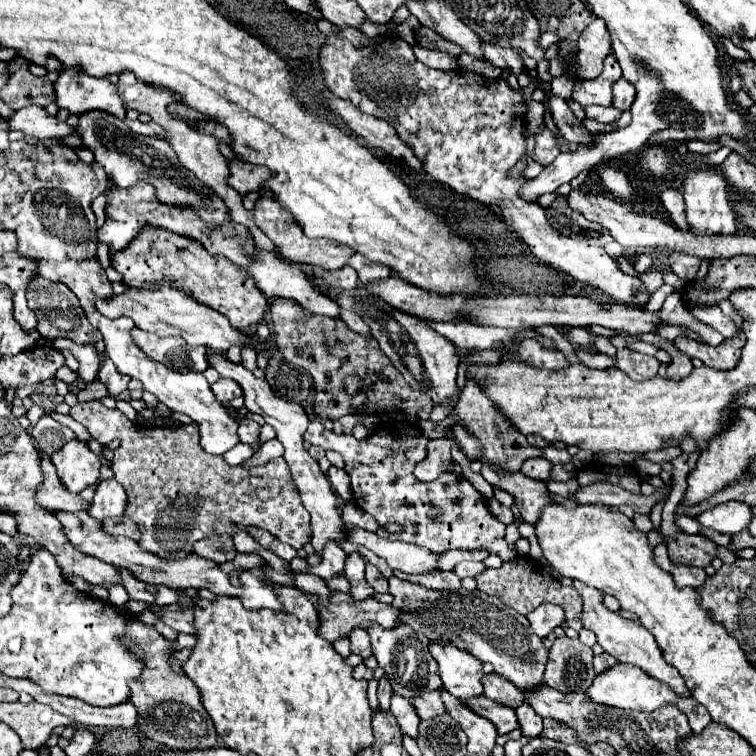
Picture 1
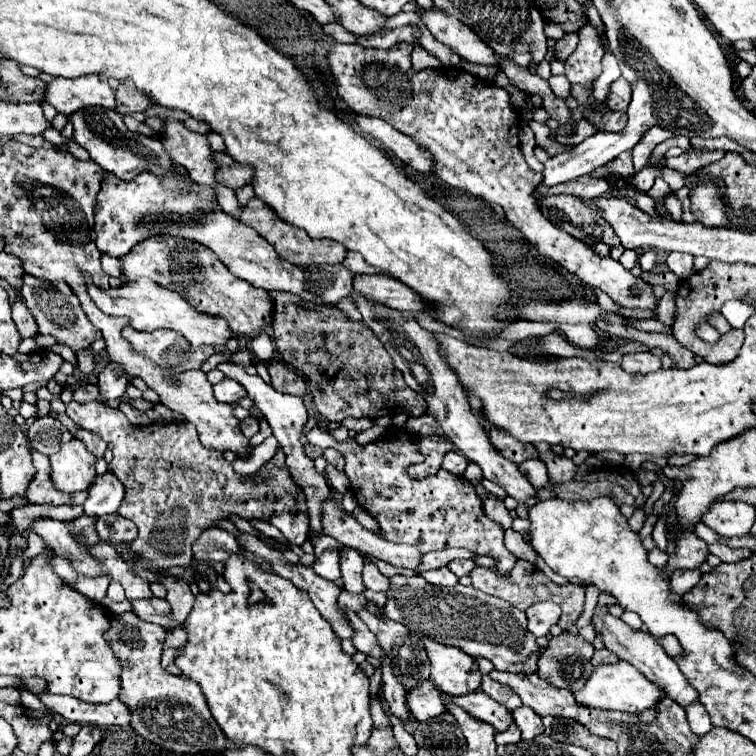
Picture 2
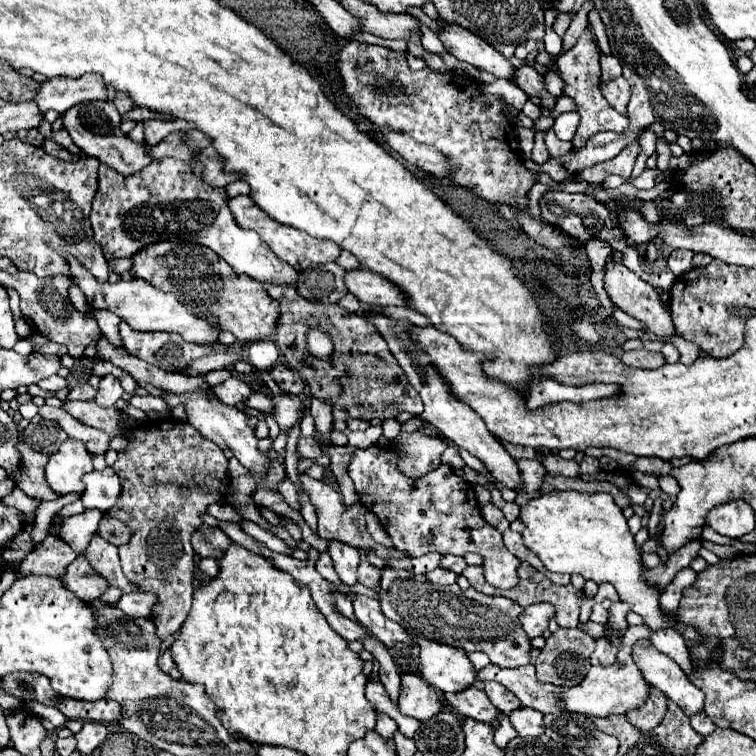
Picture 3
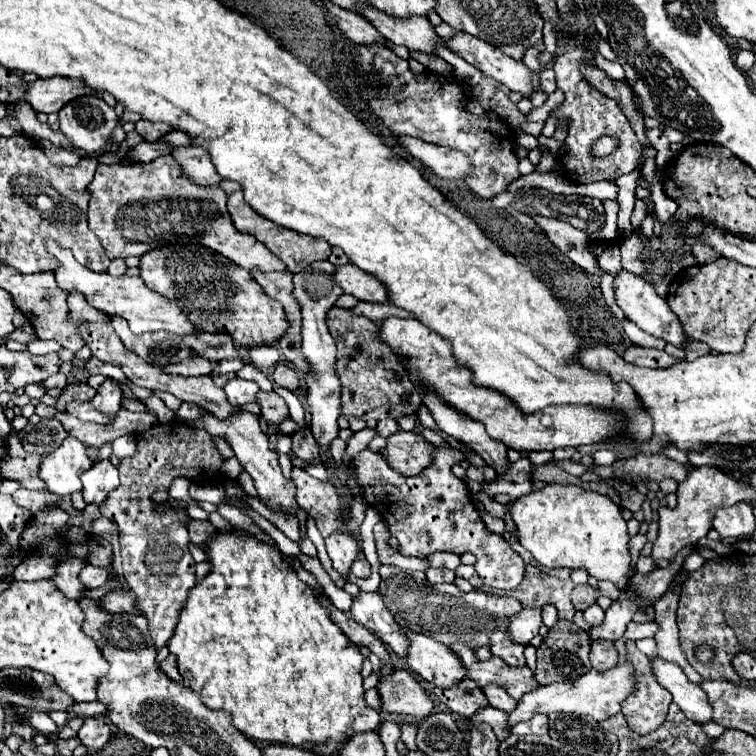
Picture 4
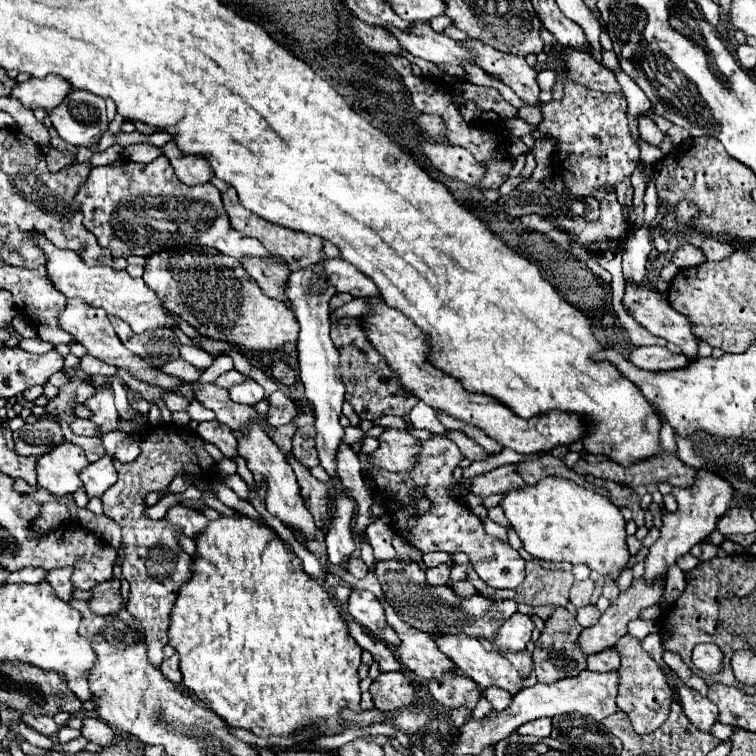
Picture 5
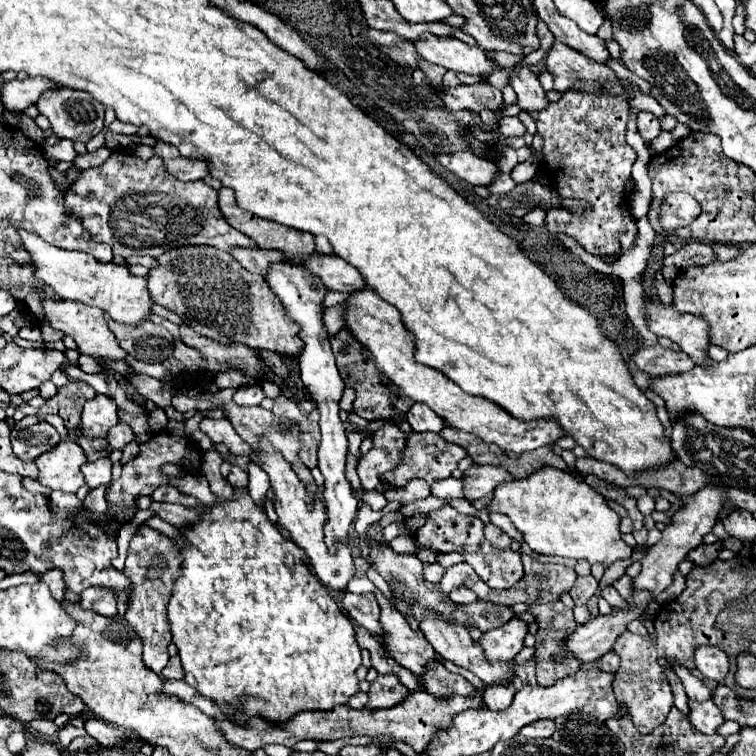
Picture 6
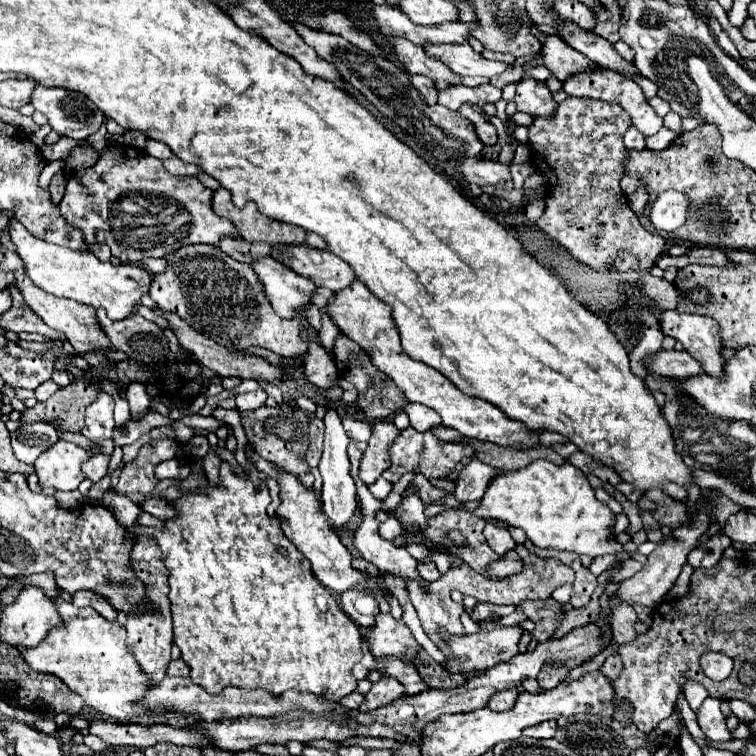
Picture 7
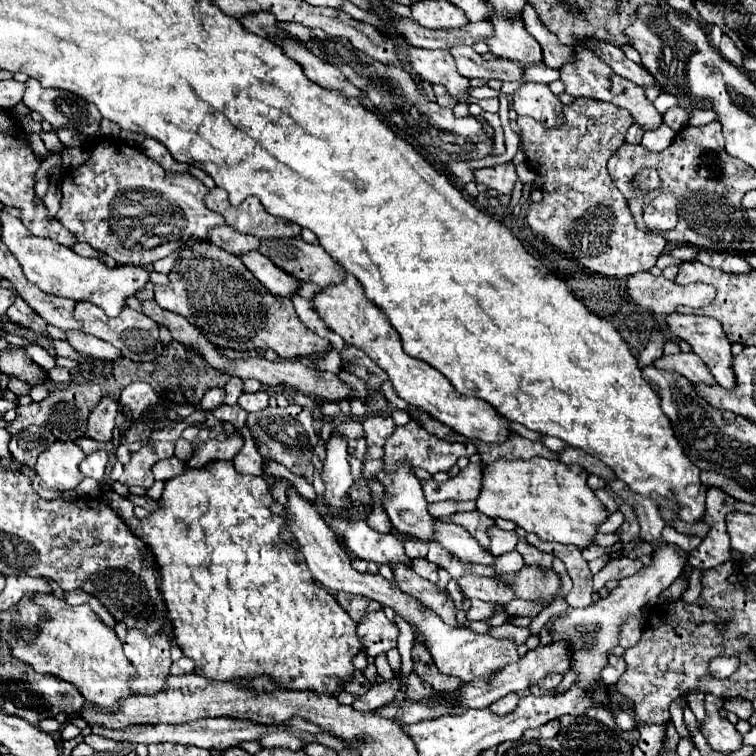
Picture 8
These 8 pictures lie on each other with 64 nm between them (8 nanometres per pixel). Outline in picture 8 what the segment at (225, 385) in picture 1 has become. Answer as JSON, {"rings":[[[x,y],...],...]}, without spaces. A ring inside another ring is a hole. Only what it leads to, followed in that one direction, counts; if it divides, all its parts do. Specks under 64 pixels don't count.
{"rings":[[[264,390],[256,392],[256,394],[242,394],[238,398],[238,404],[246,410],[246,412],[260,412],[264,408],[268,408],[268,394]]]}

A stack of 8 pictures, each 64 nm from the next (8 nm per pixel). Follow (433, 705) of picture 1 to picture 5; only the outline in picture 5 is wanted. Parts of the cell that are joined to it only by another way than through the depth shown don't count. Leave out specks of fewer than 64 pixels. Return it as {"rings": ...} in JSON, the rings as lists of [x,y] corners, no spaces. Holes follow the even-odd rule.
{"rings":[[[402,672],[380,674],[370,686],[370,694],[372,694],[374,706],[384,712],[400,710],[412,704],[412,700],[418,700],[418,694],[410,678],[404,676]]]}

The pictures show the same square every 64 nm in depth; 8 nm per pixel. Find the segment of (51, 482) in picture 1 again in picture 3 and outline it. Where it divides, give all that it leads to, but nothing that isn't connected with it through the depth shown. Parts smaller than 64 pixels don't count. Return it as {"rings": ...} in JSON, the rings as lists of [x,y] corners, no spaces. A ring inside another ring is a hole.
{"rings":[[[22,440],[18,442],[18,450],[20,450],[20,468],[12,476],[16,488],[40,500],[56,500],[58,496],[46,486],[44,480],[44,464],[48,462],[48,456],[28,448],[28,444],[24,444]]]}

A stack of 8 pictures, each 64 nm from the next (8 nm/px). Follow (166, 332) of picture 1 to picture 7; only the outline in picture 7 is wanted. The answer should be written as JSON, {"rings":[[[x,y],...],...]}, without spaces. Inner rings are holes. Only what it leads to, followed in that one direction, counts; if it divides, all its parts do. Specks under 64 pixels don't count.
{"rings":[[[10,220],[10,242],[14,244],[16,254],[22,258],[28,278],[48,294],[76,300],[94,308],[104,308],[112,320],[124,320],[124,316],[134,314],[134,306],[140,302],[140,296],[146,294],[150,286],[150,274],[136,264],[118,264],[100,262],[90,252],[78,252],[64,246],[56,246],[32,236],[18,220]]]}

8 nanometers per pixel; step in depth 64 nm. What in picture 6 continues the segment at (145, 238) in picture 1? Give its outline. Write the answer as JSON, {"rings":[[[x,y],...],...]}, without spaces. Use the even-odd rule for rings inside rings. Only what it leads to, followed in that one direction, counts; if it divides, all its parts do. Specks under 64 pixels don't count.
{"rings":[[[182,246],[166,252],[158,262],[160,266],[148,274],[152,300],[176,312],[200,336],[208,336],[220,344],[240,342],[282,356],[296,356],[302,352],[304,342],[298,336],[300,326],[284,316],[280,302],[270,294],[260,274],[242,268],[228,252],[212,246]]]}

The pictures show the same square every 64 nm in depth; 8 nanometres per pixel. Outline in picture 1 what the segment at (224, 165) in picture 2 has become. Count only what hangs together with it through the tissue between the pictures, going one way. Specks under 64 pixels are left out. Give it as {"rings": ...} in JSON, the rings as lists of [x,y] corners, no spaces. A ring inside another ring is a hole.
{"rings":[[[228,160],[228,168],[230,168],[228,186],[238,190],[240,194],[246,194],[250,190],[258,190],[260,180],[264,180],[264,176],[268,176],[268,172],[264,172],[264,168],[256,170],[254,164],[248,164],[242,160]]]}

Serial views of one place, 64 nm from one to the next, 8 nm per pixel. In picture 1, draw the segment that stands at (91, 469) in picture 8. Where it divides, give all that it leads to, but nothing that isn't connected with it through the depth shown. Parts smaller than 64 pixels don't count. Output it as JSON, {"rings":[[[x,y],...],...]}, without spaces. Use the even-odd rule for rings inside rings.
{"rings":[[[108,478],[98,482],[94,500],[88,506],[88,514],[96,520],[102,520],[104,516],[122,516],[124,506],[126,506],[126,492],[122,484],[118,484],[114,478]]]}

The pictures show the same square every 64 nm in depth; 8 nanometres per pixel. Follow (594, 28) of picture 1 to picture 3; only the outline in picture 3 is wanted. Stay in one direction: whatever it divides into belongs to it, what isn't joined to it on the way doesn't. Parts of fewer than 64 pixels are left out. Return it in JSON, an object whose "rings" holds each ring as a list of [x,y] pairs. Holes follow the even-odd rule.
{"rings":[[[584,32],[576,46],[568,52],[562,52],[558,58],[556,58],[556,66],[558,66],[558,76],[562,78],[564,82],[564,96],[572,98],[576,102],[576,112],[580,114],[580,124],[576,128],[576,134],[572,138],[572,146],[574,148],[582,148],[594,134],[598,132],[626,132],[630,122],[628,122],[628,116],[616,112],[608,100],[604,98],[604,94],[600,92],[598,88],[598,80],[600,80],[600,50],[594,42],[594,34],[592,32]]]}

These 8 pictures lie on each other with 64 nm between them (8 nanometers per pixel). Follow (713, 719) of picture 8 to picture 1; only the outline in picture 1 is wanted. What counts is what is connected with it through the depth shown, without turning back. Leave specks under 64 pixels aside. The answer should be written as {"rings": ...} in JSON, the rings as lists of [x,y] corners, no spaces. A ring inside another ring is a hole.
{"rings":[[[574,580],[574,586],[578,588],[578,592],[580,592],[582,600],[584,600],[584,612],[582,612],[582,616],[580,616],[582,622],[584,622],[584,628],[588,628],[588,630],[592,630],[592,632],[596,634],[598,644],[600,644],[610,656],[614,656],[614,658],[616,658],[618,662],[622,662],[622,664],[632,664],[632,666],[642,668],[648,676],[652,676],[652,678],[656,678],[656,680],[668,684],[668,686],[670,686],[678,696],[682,696],[682,698],[692,696],[692,692],[686,688],[686,684],[684,684],[680,672],[676,672],[676,668],[664,660],[664,654],[662,654],[660,646],[656,644],[654,636],[652,636],[642,624],[624,620],[620,614],[610,612],[610,610],[602,604],[602,592],[600,592],[600,590],[590,588],[590,586],[586,586],[586,584],[580,582],[580,580]]]}

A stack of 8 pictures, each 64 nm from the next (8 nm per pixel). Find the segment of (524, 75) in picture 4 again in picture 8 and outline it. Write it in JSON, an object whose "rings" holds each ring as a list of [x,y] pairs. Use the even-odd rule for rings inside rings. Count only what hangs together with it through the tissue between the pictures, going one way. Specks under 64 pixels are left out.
{"rings":[[[524,82],[514,92],[514,110],[542,122],[546,128],[558,128],[564,124],[562,102],[556,94],[552,94],[548,84]]]}

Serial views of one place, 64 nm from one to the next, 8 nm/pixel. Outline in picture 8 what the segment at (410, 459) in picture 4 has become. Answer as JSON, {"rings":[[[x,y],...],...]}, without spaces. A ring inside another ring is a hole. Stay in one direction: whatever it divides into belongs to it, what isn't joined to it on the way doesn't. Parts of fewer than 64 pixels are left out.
{"rings":[[[380,414],[380,416],[366,418],[362,426],[368,442],[368,460],[364,462],[364,476],[374,476],[384,466],[382,446],[384,446],[384,440],[394,432],[396,424],[390,418],[390,414]]]}

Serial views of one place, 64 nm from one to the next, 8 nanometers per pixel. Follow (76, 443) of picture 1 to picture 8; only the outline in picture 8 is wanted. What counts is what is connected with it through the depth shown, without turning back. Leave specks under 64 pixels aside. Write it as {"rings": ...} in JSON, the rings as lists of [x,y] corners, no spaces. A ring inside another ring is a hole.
{"rings":[[[56,440],[38,456],[36,472],[40,476],[40,484],[60,492],[74,490],[84,480],[82,472],[78,470],[84,456],[86,454],[78,444]]]}

